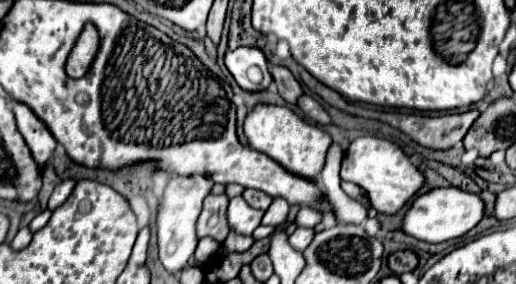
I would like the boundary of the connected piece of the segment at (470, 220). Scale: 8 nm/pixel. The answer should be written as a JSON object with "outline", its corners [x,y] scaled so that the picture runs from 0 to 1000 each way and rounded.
{"outline":[[[890,658],[839,665],[824,687],[812,687],[800,708],[793,743],[785,750],[781,813],[789,827],[816,842],[816,849],[828,849],[828,856],[859,856],[859,849],[893,835],[905,813],[913,813],[932,778],[936,750],[940,750],[940,708],[921,680],[905,680]]]}

